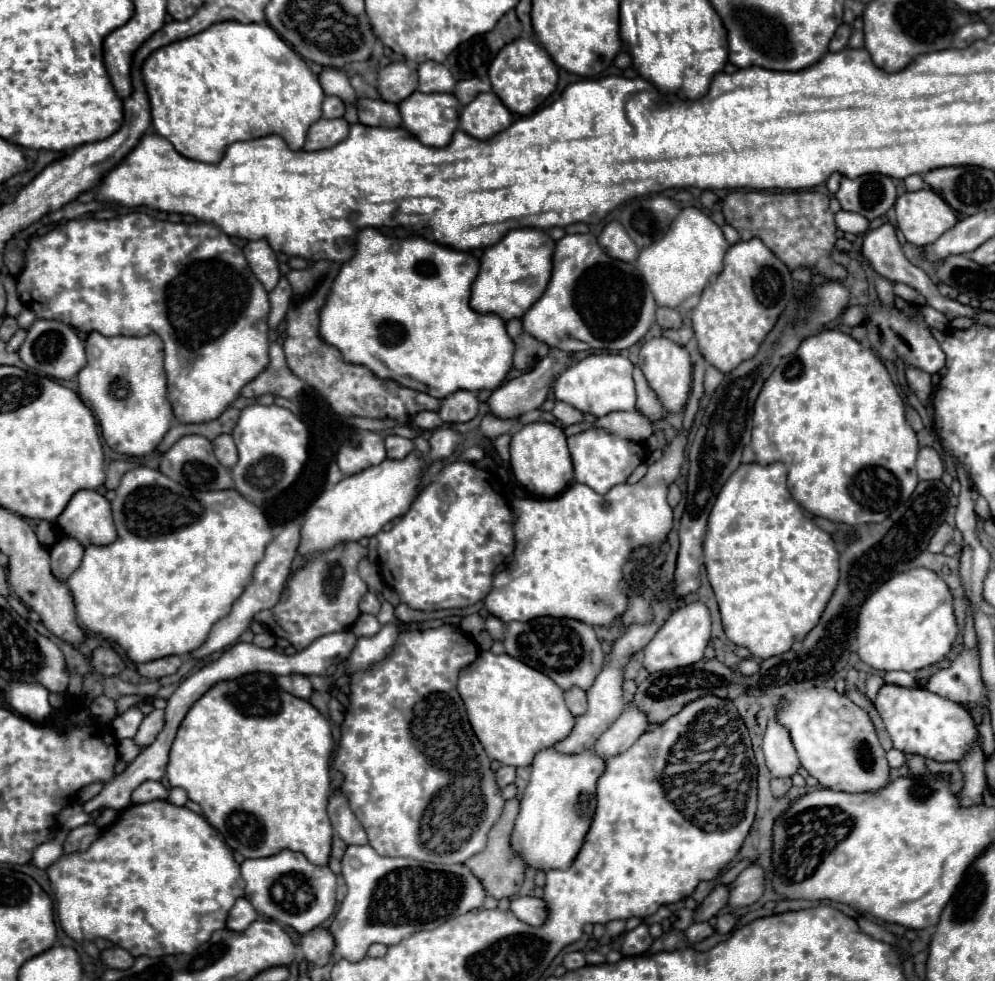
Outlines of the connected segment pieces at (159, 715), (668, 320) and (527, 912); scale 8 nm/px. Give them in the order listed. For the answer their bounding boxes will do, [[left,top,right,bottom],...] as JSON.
[[134,709,164,745],[656,307,682,329],[510,897,546,925]]

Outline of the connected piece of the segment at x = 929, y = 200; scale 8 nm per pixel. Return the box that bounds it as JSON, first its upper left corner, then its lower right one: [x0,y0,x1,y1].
[896,189,954,245]

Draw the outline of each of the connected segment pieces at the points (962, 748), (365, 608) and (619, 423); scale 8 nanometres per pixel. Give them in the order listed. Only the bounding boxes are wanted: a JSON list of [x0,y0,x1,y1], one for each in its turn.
[[874,683,978,761],[360,591,380,615],[592,413,654,443]]

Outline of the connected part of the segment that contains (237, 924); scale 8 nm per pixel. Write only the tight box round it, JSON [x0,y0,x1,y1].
[226,897,258,931]

